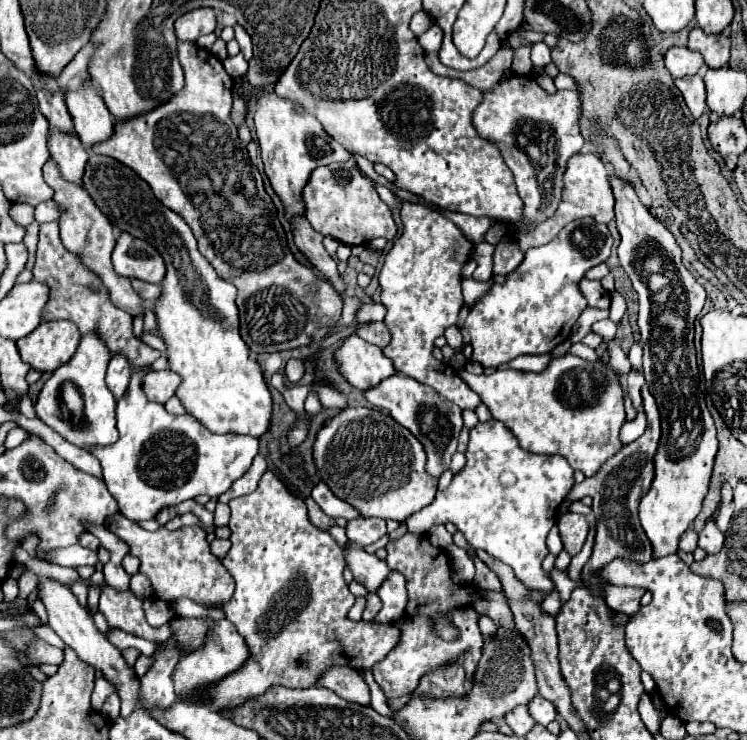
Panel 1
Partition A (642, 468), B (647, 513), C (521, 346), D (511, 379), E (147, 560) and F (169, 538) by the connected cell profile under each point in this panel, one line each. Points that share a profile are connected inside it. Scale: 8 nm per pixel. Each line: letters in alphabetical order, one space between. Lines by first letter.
A
B
C
D
E F

